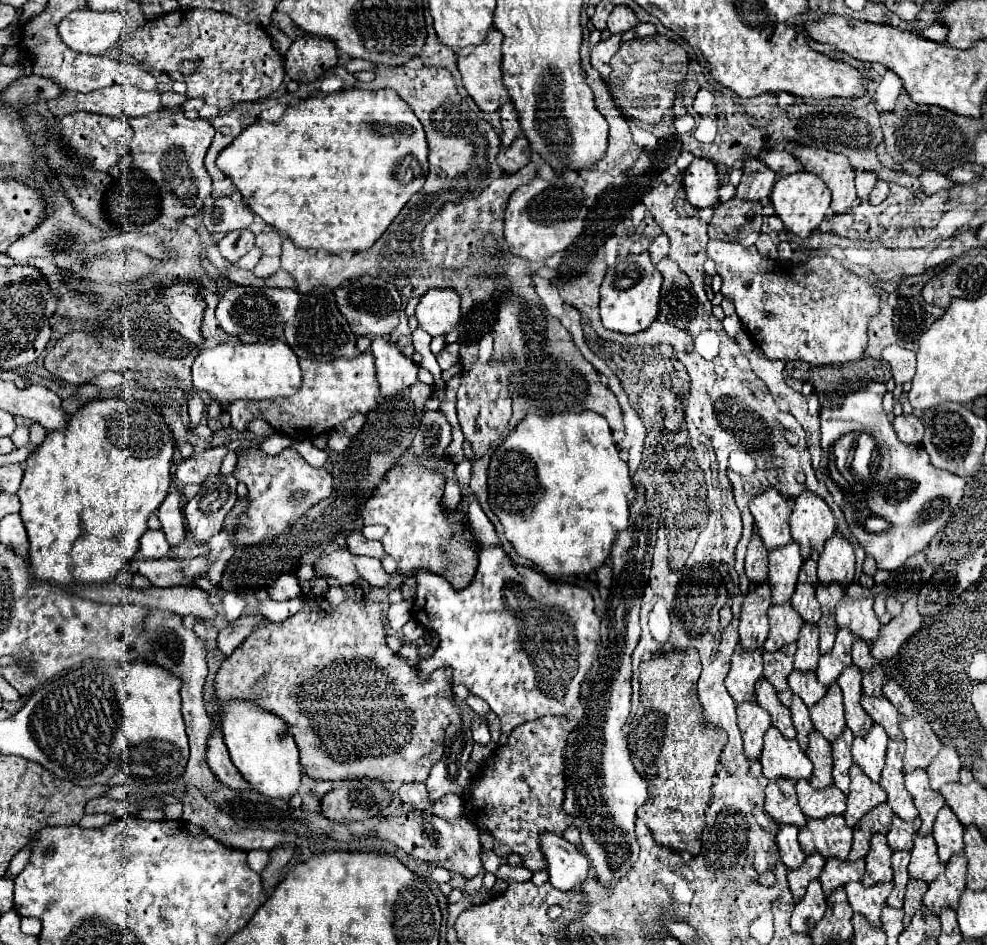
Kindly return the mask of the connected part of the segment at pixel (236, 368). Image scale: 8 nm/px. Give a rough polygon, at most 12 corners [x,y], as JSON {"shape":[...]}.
{"shape":[[285,341],[203,349],[193,385],[221,405],[301,387]]}

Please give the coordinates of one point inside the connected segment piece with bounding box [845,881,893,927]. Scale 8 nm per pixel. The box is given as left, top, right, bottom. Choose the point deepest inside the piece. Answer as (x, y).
(868, 901)

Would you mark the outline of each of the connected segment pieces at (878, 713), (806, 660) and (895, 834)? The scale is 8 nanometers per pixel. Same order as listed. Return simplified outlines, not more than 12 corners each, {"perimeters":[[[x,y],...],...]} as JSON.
{"perimeters":[[[861,695],[861,707],[891,739],[901,739],[899,711],[887,697]],[[803,623],[795,669],[815,671],[819,633],[815,623]],[[921,819],[891,821],[887,843],[893,851],[911,851]]]}

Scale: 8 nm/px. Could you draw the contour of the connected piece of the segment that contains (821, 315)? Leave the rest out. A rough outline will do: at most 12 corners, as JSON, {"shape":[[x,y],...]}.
{"shape":[[709,241],[767,359],[863,357],[875,287],[805,263]]}

